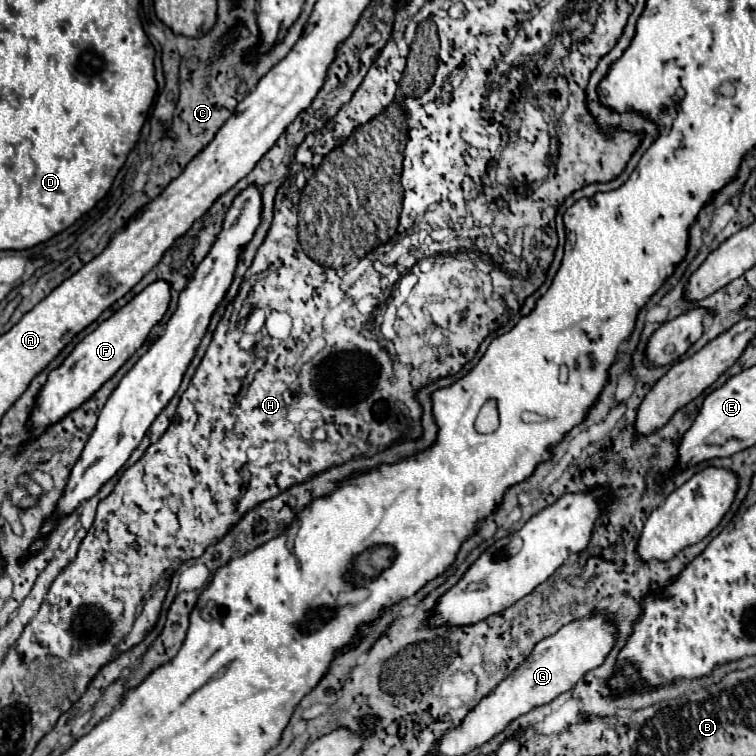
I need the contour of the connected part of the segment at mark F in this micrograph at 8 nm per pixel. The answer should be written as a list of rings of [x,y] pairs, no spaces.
[[[155,280],[143,292],[139,292],[129,304],[117,310],[111,318],[97,326],[91,334],[87,334],[73,352],[65,358],[65,362],[49,372],[47,384],[41,388],[37,396],[37,406],[31,414],[31,434],[41,434],[47,426],[61,420],[71,410],[79,408],[87,398],[91,398],[105,380],[109,380],[149,338],[153,326],[165,316],[171,302],[171,284],[167,280]]]

